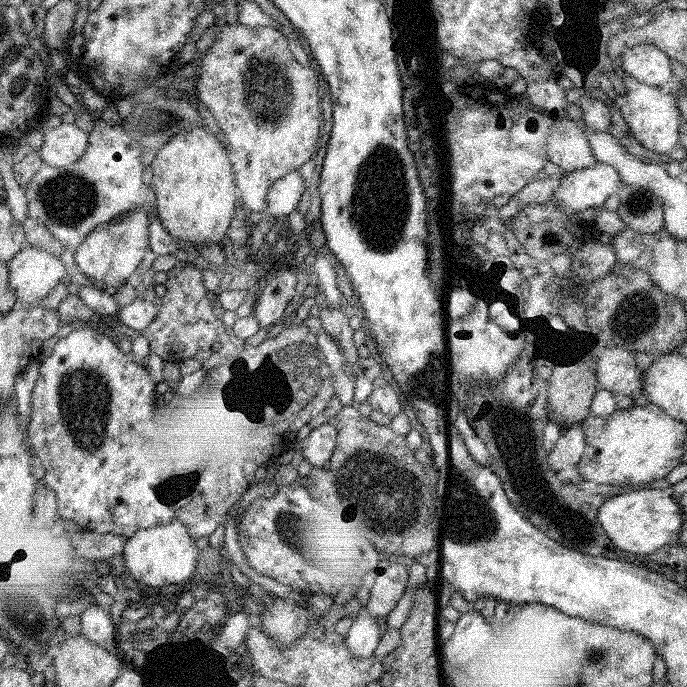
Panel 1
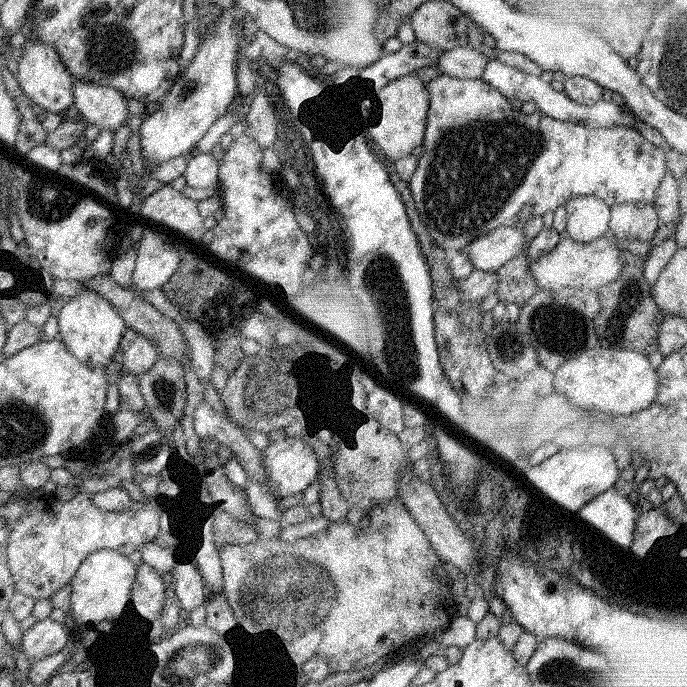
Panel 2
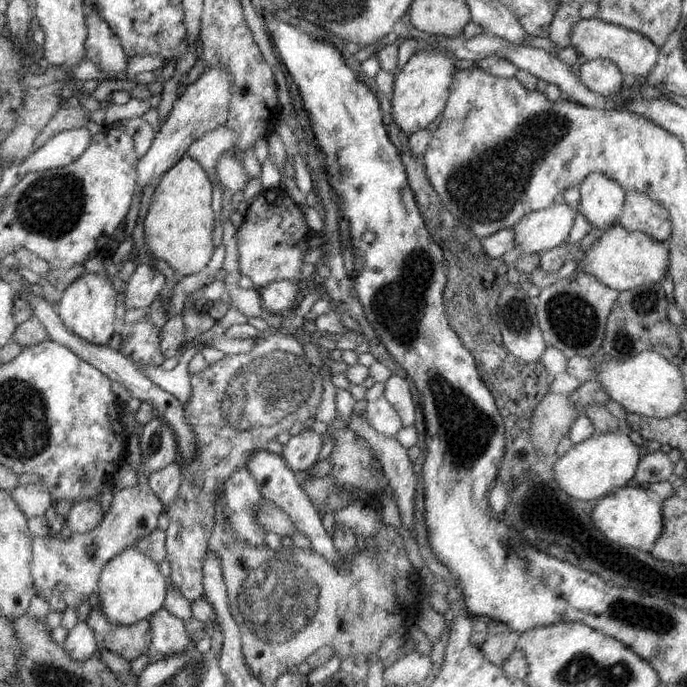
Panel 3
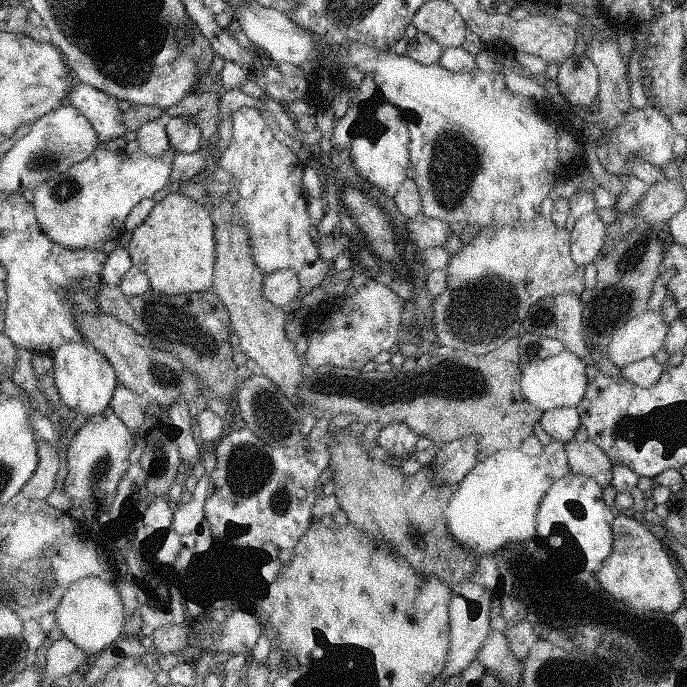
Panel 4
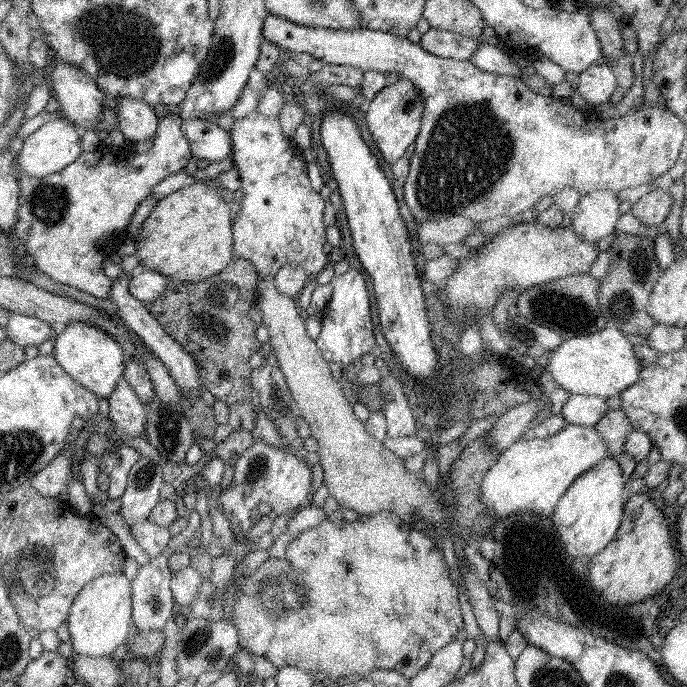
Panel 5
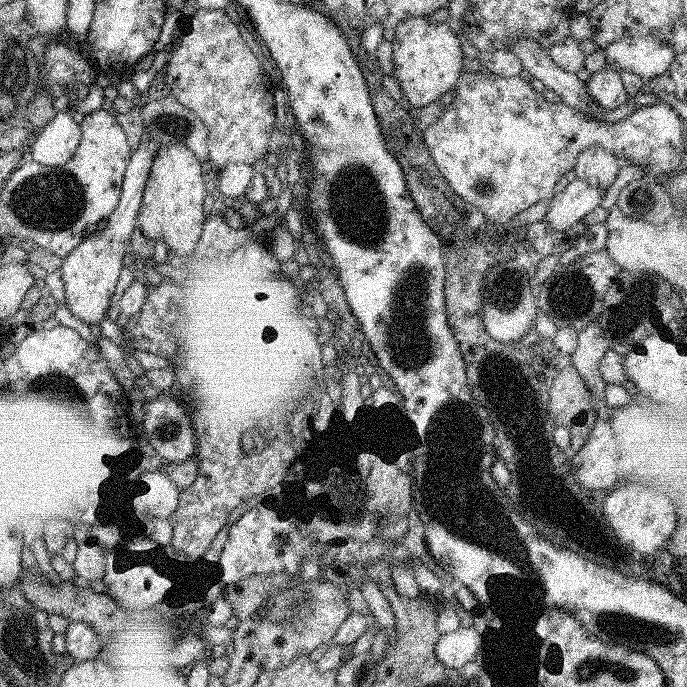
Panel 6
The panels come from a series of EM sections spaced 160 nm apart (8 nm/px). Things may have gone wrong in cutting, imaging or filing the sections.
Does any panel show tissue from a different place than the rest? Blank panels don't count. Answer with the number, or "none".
none

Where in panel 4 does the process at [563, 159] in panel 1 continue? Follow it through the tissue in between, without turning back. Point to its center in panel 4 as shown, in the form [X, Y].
[589, 236]

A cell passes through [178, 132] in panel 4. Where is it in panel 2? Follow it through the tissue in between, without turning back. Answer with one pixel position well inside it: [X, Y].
[202, 170]

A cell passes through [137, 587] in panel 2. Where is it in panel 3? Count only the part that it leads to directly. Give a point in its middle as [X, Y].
[169, 636]

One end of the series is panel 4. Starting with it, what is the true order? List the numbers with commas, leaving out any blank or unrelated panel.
4, 5, 2, 3, 6, 1

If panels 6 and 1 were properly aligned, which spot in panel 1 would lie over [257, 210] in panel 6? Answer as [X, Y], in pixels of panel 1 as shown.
[283, 221]

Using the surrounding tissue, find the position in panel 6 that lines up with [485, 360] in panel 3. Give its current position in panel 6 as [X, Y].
[478, 357]

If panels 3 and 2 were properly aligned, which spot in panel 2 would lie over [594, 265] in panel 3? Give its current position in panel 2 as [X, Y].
[579, 266]

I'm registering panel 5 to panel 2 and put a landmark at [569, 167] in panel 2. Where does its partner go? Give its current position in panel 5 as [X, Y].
[582, 157]

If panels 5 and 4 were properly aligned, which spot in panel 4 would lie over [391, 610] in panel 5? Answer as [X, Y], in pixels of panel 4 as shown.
[379, 626]

